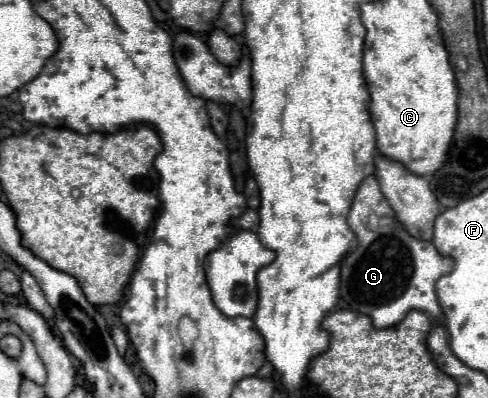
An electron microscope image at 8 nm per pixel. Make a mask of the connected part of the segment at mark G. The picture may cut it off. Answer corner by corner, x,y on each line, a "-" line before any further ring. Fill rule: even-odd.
370,175
362,181
346,221
358,237
358,247
342,261
342,299
348,307
368,315
376,329
398,325
412,309
424,311
432,319
440,319
442,311
436,297
436,281
444,273
450,273
452,259
440,257
430,241
414,239
400,225
396,227
396,215
382,195
376,177
-
370,213
380,217
380,227
376,231
368,229

